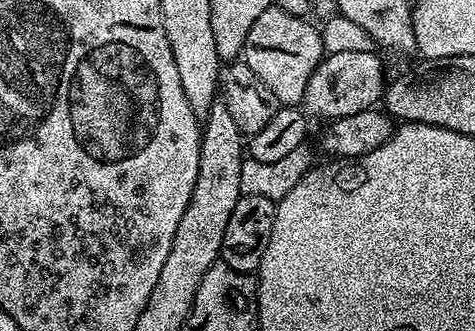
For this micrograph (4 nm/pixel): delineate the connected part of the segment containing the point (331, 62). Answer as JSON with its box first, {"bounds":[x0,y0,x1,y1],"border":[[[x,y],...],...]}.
{"bounds":[303,51,387,119],"border":[[[350,51],[322,57],[311,79],[307,79],[307,91],[303,102],[305,113],[313,119],[314,117],[336,119],[374,108],[382,100],[382,94],[387,86],[385,69],[376,55],[377,53],[373,51],[369,53]]]}

